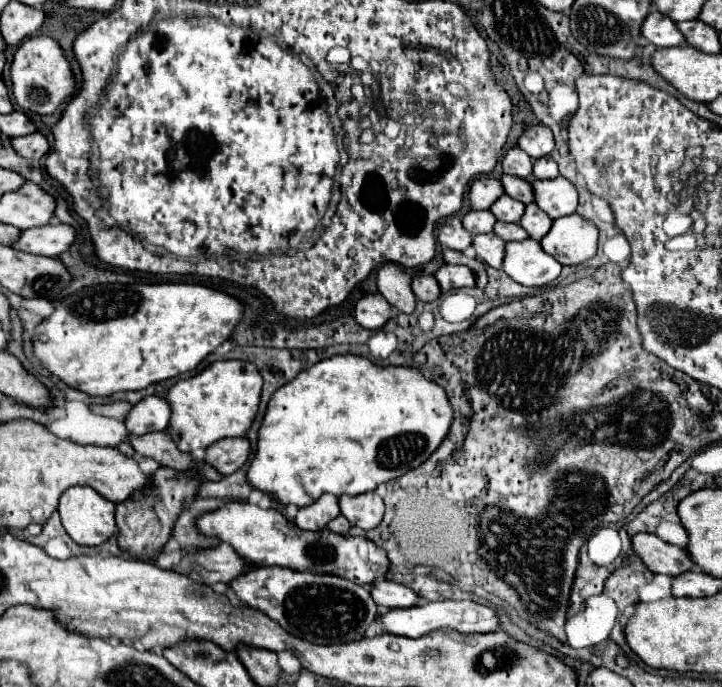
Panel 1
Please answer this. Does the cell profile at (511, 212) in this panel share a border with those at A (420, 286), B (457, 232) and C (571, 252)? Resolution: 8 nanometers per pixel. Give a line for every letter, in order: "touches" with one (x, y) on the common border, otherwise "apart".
A: apart
B: apart
C: apart

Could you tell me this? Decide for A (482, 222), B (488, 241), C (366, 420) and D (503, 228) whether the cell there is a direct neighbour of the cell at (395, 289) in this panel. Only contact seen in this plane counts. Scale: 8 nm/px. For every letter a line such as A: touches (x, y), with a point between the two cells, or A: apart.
A: apart
B: apart
C: apart
D: apart

